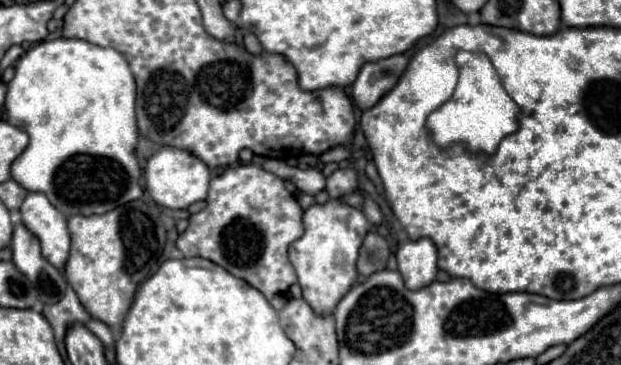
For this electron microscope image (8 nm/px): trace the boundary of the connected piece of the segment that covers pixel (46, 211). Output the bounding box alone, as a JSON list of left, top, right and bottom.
[21,192,69,268]

